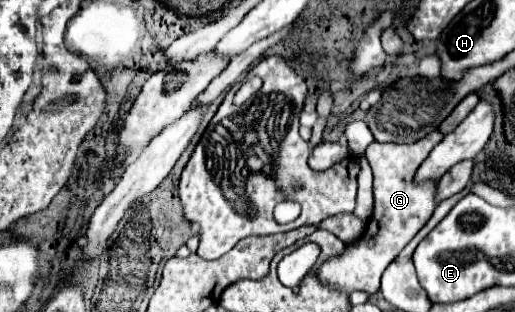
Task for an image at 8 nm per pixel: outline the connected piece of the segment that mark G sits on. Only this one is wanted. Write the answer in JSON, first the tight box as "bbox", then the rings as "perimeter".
{"bbox":[317,131,443,295],"perimeter":[[[439,131],[429,133],[427,137],[411,143],[377,143],[373,141],[367,147],[367,161],[373,169],[373,219],[367,223],[367,231],[355,245],[347,245],[341,255],[329,257],[319,269],[317,279],[325,283],[331,291],[337,293],[353,293],[365,291],[373,295],[379,291],[379,281],[387,265],[399,255],[399,251],[415,237],[415,233],[429,221],[435,209],[435,183],[425,181],[415,185],[413,175],[429,151],[443,139]]]}

